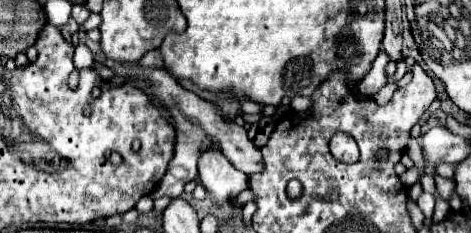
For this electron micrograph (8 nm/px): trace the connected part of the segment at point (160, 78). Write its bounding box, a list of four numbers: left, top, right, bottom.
[132,66,262,198]

